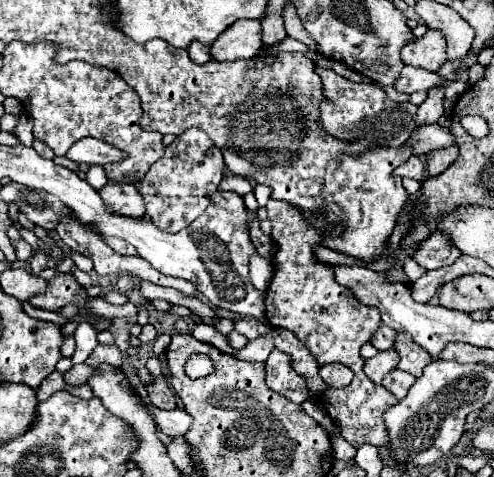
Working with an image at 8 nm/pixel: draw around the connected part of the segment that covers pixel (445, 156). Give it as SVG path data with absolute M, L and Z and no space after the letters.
M449 146L443 150L433 150L427 154L427 168L431 176L439 176L441 172L445 172L457 158L457 146Z

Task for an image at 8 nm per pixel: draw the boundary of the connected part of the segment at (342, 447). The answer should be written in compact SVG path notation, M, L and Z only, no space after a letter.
M335 428L335 438L332 439L333 458L339 460L349 460L355 456L355 448L351 448L351 444L347 444L341 436L339 430Z

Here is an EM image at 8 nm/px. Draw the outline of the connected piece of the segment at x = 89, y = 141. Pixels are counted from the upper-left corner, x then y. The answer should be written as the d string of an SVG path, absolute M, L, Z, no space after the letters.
M83 138L83 140L77 140L65 156L77 164L85 162L89 166L93 166L93 164L105 166L105 164L113 164L113 162L123 160L127 154L107 142L101 142L95 138Z

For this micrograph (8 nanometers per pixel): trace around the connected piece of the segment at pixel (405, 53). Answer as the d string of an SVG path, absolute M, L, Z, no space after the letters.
M427 30L425 36L421 36L413 42L407 42L401 48L401 60L407 66L437 72L447 62L445 50L447 50L447 46L445 46L443 36L439 36L439 32L435 32L435 30Z

